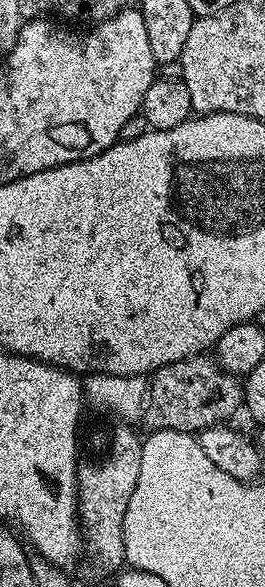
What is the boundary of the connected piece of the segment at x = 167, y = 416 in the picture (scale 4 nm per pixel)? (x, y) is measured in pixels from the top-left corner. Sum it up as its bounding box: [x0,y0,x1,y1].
[142,354,244,434]

